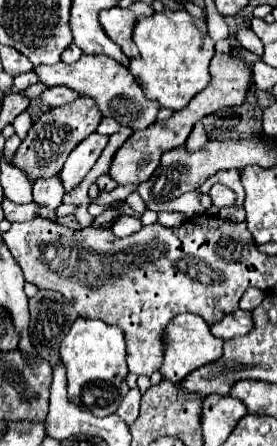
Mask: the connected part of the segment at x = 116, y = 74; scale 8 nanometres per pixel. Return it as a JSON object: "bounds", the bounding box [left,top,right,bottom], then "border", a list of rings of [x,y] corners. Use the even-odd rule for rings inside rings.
{"bounds":[34,54,160,130],"border":[[[82,54],[82,58],[74,64],[60,62],[60,64],[52,64],[52,66],[34,66],[34,72],[36,72],[38,80],[44,82],[46,86],[62,86],[64,84],[84,96],[92,96],[98,102],[102,116],[110,116],[110,118],[118,120],[122,126],[130,126],[132,130],[136,130],[136,126],[150,126],[156,120],[160,106],[144,96],[140,84],[136,84],[134,76],[128,72],[126,66],[118,64],[116,60],[112,60],[104,54],[100,54],[100,56]]]}

